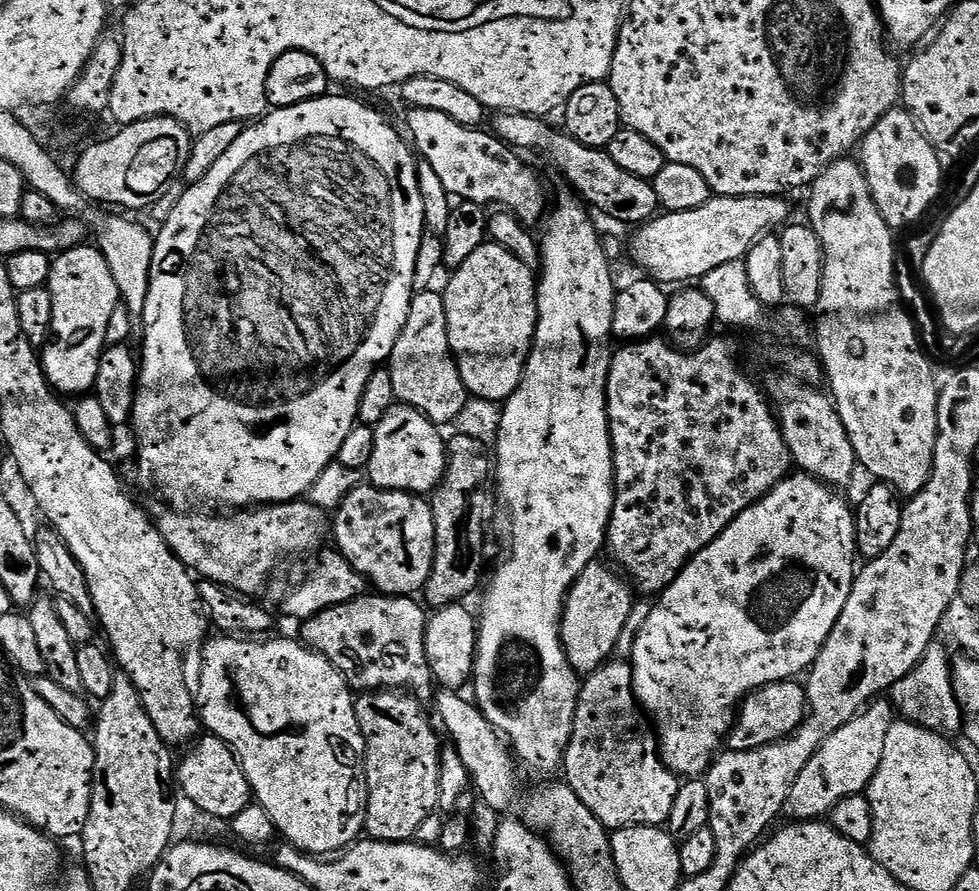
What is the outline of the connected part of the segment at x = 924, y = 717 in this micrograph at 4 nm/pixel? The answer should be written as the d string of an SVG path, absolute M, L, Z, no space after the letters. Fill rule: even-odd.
M934 642L926 650L926 654L902 678L890 689L890 700L894 705L895 711L901 717L918 726L928 728L932 732L941 734L959 733L962 728L962 717L957 711L956 695L952 689L952 666L948 648L941 642Z

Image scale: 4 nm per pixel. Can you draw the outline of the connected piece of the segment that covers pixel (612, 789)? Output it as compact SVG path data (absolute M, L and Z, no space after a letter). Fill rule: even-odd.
M609 659L607 664L600 665L593 672L587 673L583 677L578 702L576 703L576 717L574 718L574 730L570 734L570 742L564 751L564 763L562 765L563 779L582 798L582 802L603 822L604 827L609 830L618 828L642 828L645 826L664 826L667 825L670 818L670 812L673 809L674 800L678 795L682 783L681 777L677 776L671 768L665 764L664 759L660 757L658 747L658 737L644 711L640 706L640 701L636 699L636 691L632 685L632 666L627 659Z

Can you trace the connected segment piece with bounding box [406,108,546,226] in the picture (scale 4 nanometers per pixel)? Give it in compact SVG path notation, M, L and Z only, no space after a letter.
M408 108L406 114L407 135L419 159L438 174L449 196L457 201L469 200L485 206L496 204L492 206L511 212L529 226L536 226L540 219L540 223L545 219L544 188L540 185L540 176L523 160L525 157L517 149L509 148L491 131L458 126L454 118L438 114L438 110Z

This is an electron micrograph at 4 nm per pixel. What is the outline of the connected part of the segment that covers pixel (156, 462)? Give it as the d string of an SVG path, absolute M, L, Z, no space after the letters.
M329 94L329 95L326 95L326 96L320 96L320 97L319 97L319 98L317 98L317 100L311 100L311 101L310 101L310 102L302 102L302 103L301 103L301 104L299 104L299 105L298 105L298 106L286 106L286 107L285 107L285 108L273 108L273 109L271 109L271 111L269 111L269 112L268 112L268 113L267 113L267 115L265 115L265 116L264 116L264 117L263 117L263 118L261 118L261 119L259 119L259 120L257 120L257 121L255 121L255 123L253 123L253 124L252 124L252 125L251 125L251 126L248 126L248 127L245 127L245 128L244 128L244 129L243 129L243 131L241 131L241 133L240 133L240 137L239 137L239 138L238 138L238 142L234 142L234 146L230 146L230 150L226 150L226 154L222 154L222 158L218 158L218 162L214 162L214 166L210 166L210 170L209 170L209 171L208 171L208 172L207 172L207 173L206 173L206 175L204 175L204 177L202 177L202 179L201 179L201 180L200 180L200 181L198 181L198 183L196 183L196 184L189 184L189 185L187 185L187 187L185 187L185 188L184 188L184 189L183 189L183 190L184 190L184 191L185 191L185 192L184 192L184 193L182 193L182 194L181 194L181 196L180 196L180 197L178 197L178 198L177 198L177 200L176 200L176 205L174 205L174 206L173 206L173 208L172 208L172 213L170 213L170 214L169 214L169 216L168 216L168 217L166 217L166 218L165 218L165 220L164 220L164 225L162 225L162 226L161 226L161 228L160 228L160 233L159 233L159 232L158 232L158 231L157 231L157 232L156 232L156 233L155 233L155 236L154 236L154 239L155 239L155 241L156 241L156 245L155 245L155 246L154 246L154 258L153 258L153 259L152 259L152 269L151 269L151 270L150 270L150 290L149 290L149 291L148 291L148 297L147 297L147 298L146 298L146 306L145 306L145 307L144 307L144 315L143 315L143 317L142 317L142 323L144 323L144 360L143 360L143 356L142 356L142 367L141 367L141 368L140 368L140 369L139 369L139 375L138 375L138 387L137 387L137 388L136 388L136 390L135 390L135 400L134 400L134 402L133 402L133 408L132 408L132 415L131 415L131 419L130 419L130 427L131 427L131 426L132 426L132 428L133 428L133 430L134 430L134 431L136 431L136 448L137 448L137 450L138 450L138 451L140 451L140 460L141 460L141 462L142 462L142 463L144 463L144 464L145 464L145 466L146 466L146 467L148 467L148 472L149 472L149 474L150 474L150 475L152 475L152 480L153 480L153 482L154 482L154 483L156 483L156 484L157 484L157 486L158 486L158 487L160 487L160 492L161 492L161 494L162 494L162 495L164 495L164 496L165 496L165 498L166 498L166 499L168 499L168 500L188 500L188 499L190 499L190 498L191 498L191 496L193 496L193 498L194 498L194 499L196 499L196 500L209 500L209 502L210 502L210 503L212 503L212 504L225 504L225 506L226 506L226 507L228 507L228 508L225 508L225 509L228 509L228 510L247 510L247 509L249 509L249 508L251 508L251 507L253 507L253 505L256 505L256 506L263 506L263 505L266 505L266 504L286 504L286 503L289 503L289 502L291 502L291 501L293 501L293 500L299 500L299 499L301 499L301 498L304 498L304 497L307 497L307 494L308 494L308 491L310 491L310 490L311 490L311 489L312 489L312 487L313 487L313 486L314 486L314 482L318 482L318 474L322 474L322 470L326 470L326 466L330 466L330 465L331 465L331 464L332 464L332 463L334 463L334 461L335 461L335 458L336 458L336 455L337 455L337 454L338 454L338 449L339 449L339 448L340 448L340 447L342 447L342 441L344 441L344 440L345 440L345 438L346 438L346 434L350 434L350 430L351 430L351 429L352 429L352 428L354 428L354 427L356 427L356 425L357 425L357 423L358 423L358 406L359 406L359 405L360 405L360 403L361 403L361 402L362 402L362 390L366 390L366 382L370 382L370 374L371 374L371 373L372 373L372 372L374 372L374 371L376 371L376 369L377 369L377 368L379 368L379 367L381 367L381 365L383 365L383 364L384 364L384 363L385 363L385 361L387 361L387 360L388 360L388 359L389 359L389 357L391 357L391 354L392 354L392 351L393 351L393 350L394 350L394 346L395 346L395 345L396 345L396 343L397 343L397 342L398 342L398 338L399 338L399 337L400 337L400 335L401 335L401 334L402 334L402 330L403 330L403 329L404 329L404 327L405 327L405 326L406 326L406 318L407 318L407 317L408 317L408 315L409 315L409 314L410 314L410 306L411 306L411 305L412 305L412 298L413 298L413 295L414 295L414 289L413 289L413 287L412 287L412 283L413 283L413 282L414 282L414 262L415 262L415 261L416 261L416 259L417 259L417 258L418 258L418 246L419 246L419 245L420 245L420 243L421 243L421 242L422 242L422 238L423 238L423 237L424 237L424 235L426 235L426 225L425 225L425 222L424 222L424 211L423 211L423 210L422 210L422 190L418 190L418 174L417 174L417 173L416 173L416 165L417 165L417 163L418 163L418 160L417 160L417 157L416 157L416 156L415 156L415 155L414 155L414 152L413 152L413 149L412 149L412 148L411 148L411 147L410 147L410 144L409 144L409 141L408 141L408 140L407 140L407 139L405 139L405 137L404 137L404 136L403 136L403 135L402 135L402 132L401 132L401 136L402 136L402 137L400 137L400 132L399 132L399 130L398 130L398 129L396 129L396 128L395 128L395 126L394 126L394 125L392 125L392 124L391 124L391 122L390 122L390 121L388 121L388 120L387 120L387 118L386 118L386 117L384 117L384 116L383 116L383 114L382 114L382 113L380 113L380 112L375 112L375 110L374 110L374 109L372 109L372 108L371 108L371 106L370 106L370 105L368 105L368 104L363 104L363 102L362 102L362 101L360 101L360 100L355 100L355 98L354 98L354 97L352 97L352 96L335 96L335 94Z

